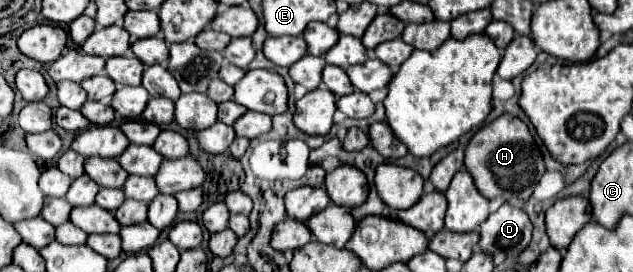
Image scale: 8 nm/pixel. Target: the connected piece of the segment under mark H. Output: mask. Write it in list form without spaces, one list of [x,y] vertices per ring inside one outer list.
[[[502,114],[494,122],[482,126],[470,140],[464,158],[466,170],[472,174],[476,188],[488,198],[502,198],[504,202],[526,202],[542,174],[546,172],[544,156],[534,142],[528,126],[512,116]]]

